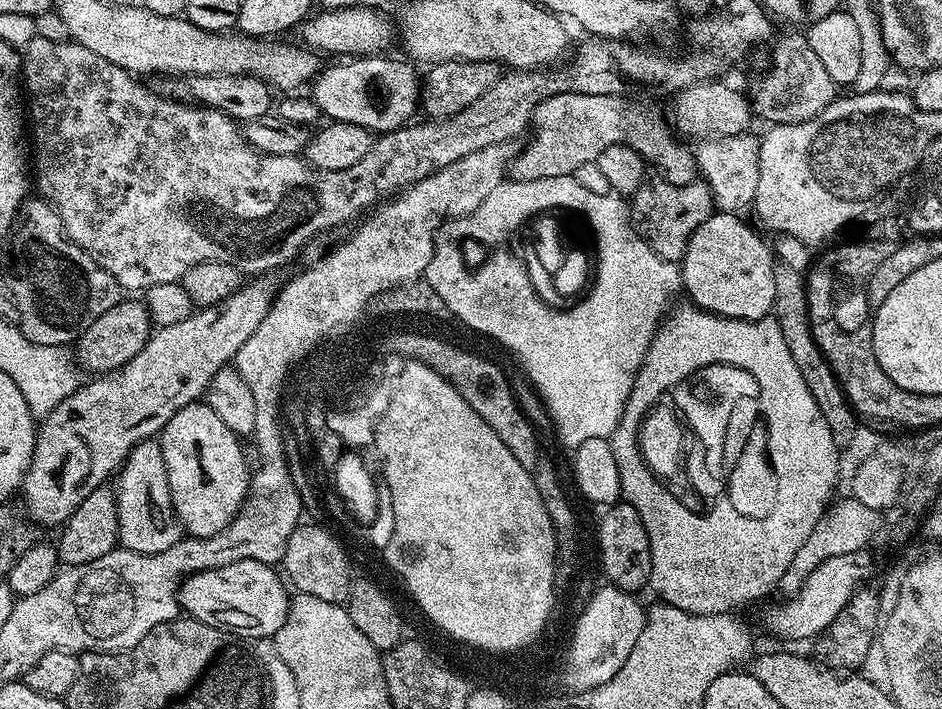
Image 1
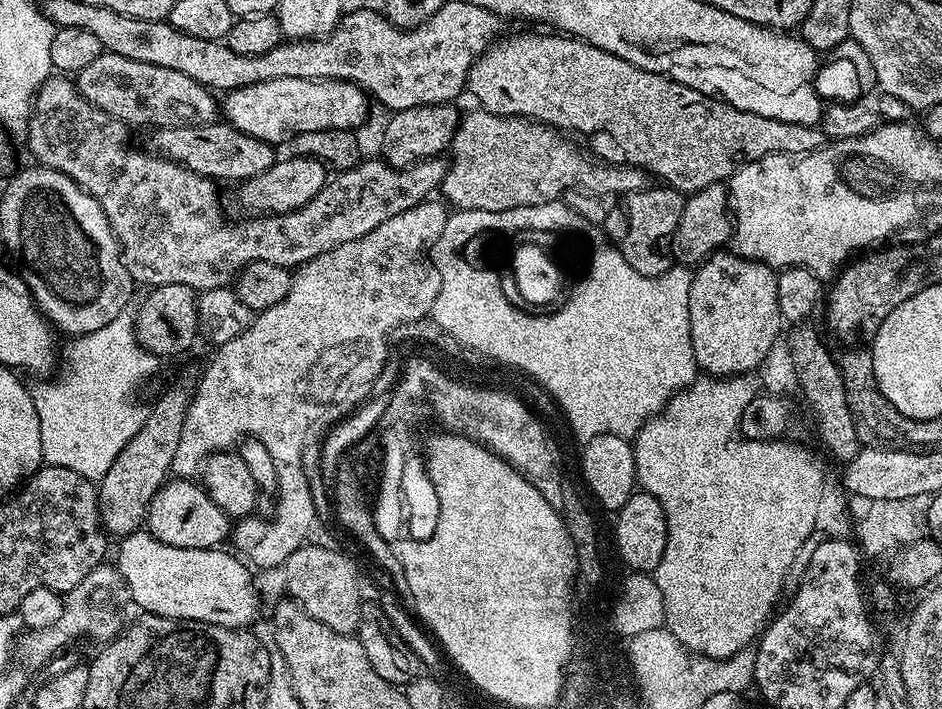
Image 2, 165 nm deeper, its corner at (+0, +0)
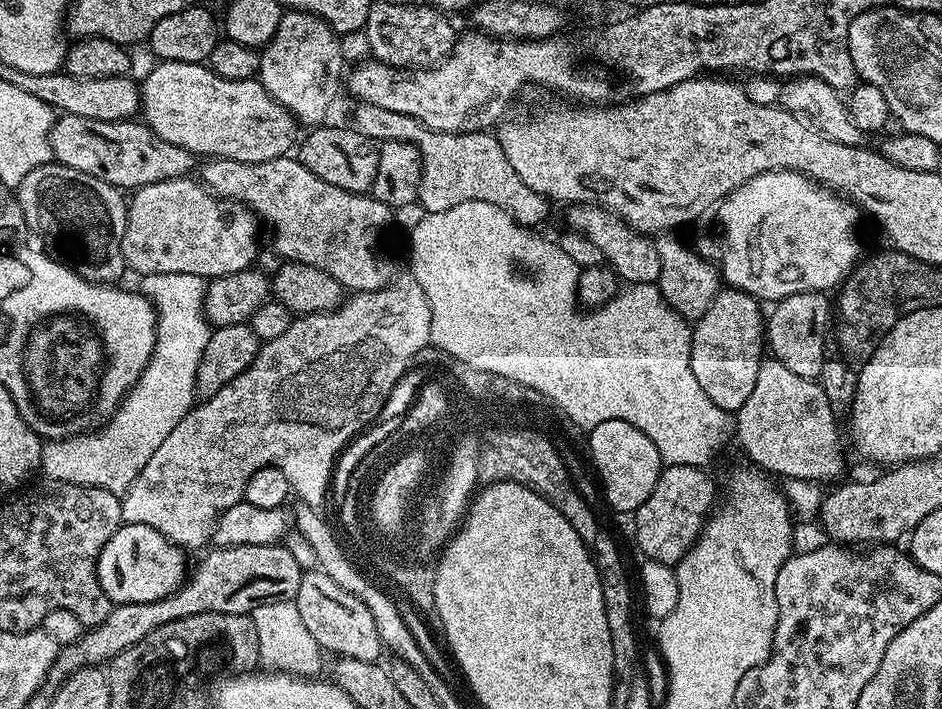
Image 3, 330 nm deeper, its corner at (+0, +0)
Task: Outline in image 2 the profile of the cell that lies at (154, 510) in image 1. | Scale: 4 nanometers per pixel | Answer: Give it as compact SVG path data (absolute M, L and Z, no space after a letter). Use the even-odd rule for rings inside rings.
M172 478L157 490L148 507L146 530L158 542L166 542L166 546L182 546L183 548L221 547L230 536L230 518L208 497L207 492L199 483L192 483L196 482L188 478Z

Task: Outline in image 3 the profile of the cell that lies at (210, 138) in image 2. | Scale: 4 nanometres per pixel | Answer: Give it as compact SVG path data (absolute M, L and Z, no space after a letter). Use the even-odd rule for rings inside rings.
M60 114L55 117L52 125L52 133L50 134L50 146L52 147L53 161L62 166L70 166L70 170L82 170L82 174L90 174L94 178L102 178L102 182L112 184L121 190L135 190L146 186L150 182L162 182L170 178L178 178L179 176L188 176L191 173L192 160L194 161L193 153L186 151L182 146L174 146L170 142L166 142L162 138L158 138L158 134L154 134L152 129L143 122L137 122L135 119L129 118L127 120L95 120L94 118L82 118L81 116L70 116L67 114Z

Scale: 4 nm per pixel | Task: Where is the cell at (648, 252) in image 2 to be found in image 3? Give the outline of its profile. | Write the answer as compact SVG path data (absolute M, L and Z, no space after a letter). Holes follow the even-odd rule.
M573 204L567 209L567 227L573 232L583 233L604 255L608 267L625 285L656 284L660 279L660 263L656 241L651 235L635 232L629 224L612 212L596 204Z

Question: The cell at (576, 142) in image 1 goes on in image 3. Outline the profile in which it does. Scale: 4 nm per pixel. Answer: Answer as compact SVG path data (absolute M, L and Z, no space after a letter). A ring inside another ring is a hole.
M357 103L355 107L350 112L350 124L356 131L377 142L410 142L420 151L422 178L418 204L419 207L424 207L425 213L445 212L450 210L450 206L458 206L458 202L473 200L490 202L490 206L498 206L513 216L517 223L525 226L535 226L547 218L550 201L542 194L530 190L530 186L526 186L526 182L514 174L514 166L510 166L500 141L491 131L458 134L431 132L425 124L418 123L406 114L398 114L395 110L382 110L382 106L362 103Z

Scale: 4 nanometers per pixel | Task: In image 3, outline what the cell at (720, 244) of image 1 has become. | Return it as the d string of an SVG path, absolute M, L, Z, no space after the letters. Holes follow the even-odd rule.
M725 287L714 298L710 310L700 320L695 321L692 328L692 349L690 350L690 366L694 370L694 378L698 378L698 386L706 390L706 395L714 406L735 413L750 398L754 391L754 378L758 378L761 360L766 356L766 316L762 311L761 301L755 296L746 294L741 288Z

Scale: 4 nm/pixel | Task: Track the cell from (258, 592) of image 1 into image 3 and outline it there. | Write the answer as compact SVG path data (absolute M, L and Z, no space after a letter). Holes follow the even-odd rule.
M149 524L120 525L120 529L106 542L96 563L98 582L112 599L113 605L130 602L154 602L178 590L186 579L185 553Z

